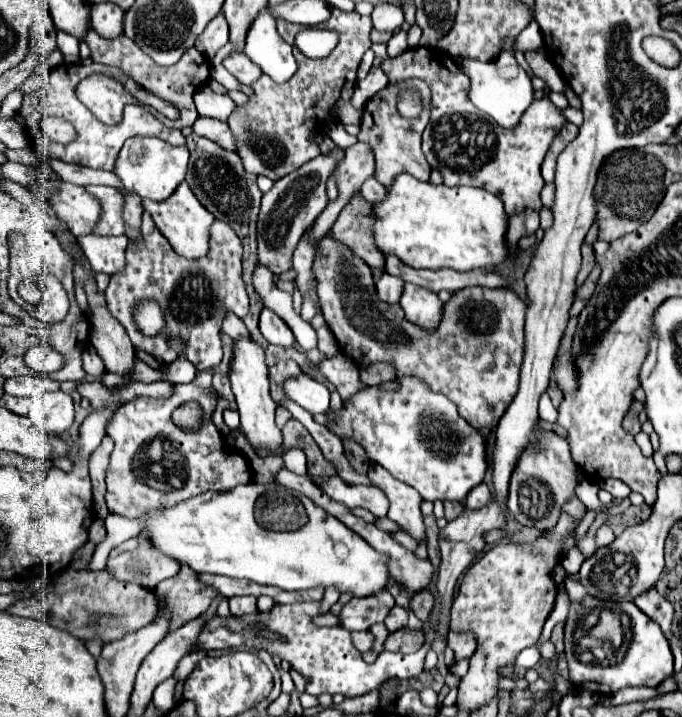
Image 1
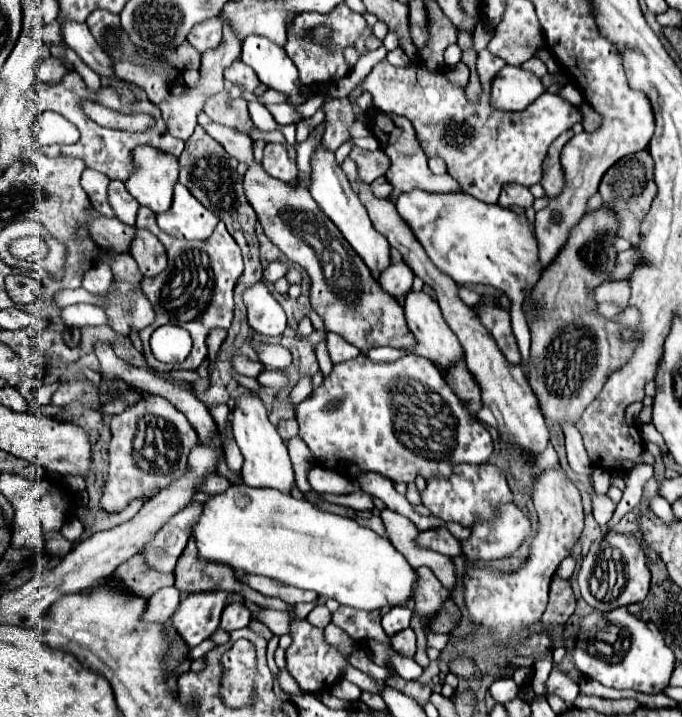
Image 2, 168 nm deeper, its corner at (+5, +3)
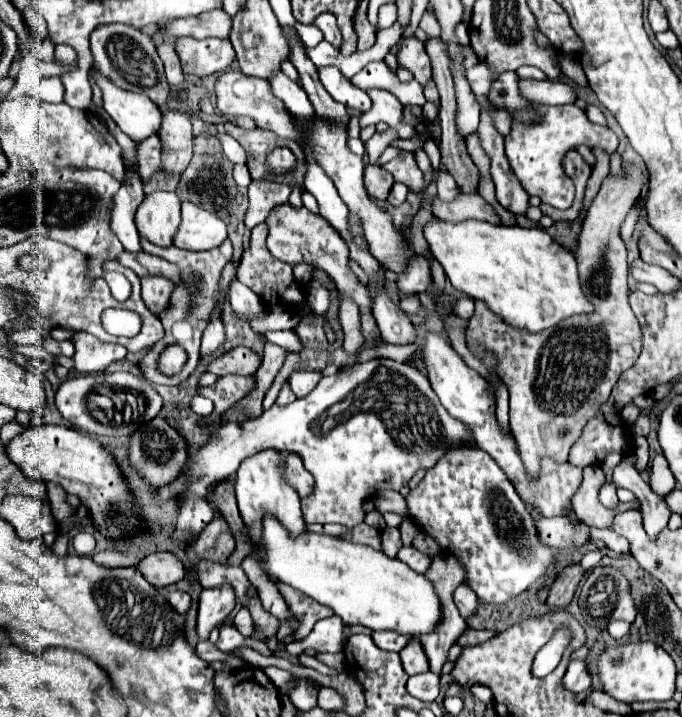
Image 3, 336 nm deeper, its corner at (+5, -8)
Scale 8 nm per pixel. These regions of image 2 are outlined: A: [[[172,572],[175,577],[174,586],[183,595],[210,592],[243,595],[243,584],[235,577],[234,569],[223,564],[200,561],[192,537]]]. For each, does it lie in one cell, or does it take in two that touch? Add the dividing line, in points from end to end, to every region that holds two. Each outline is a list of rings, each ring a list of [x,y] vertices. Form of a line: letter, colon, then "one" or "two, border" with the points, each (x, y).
A: one

